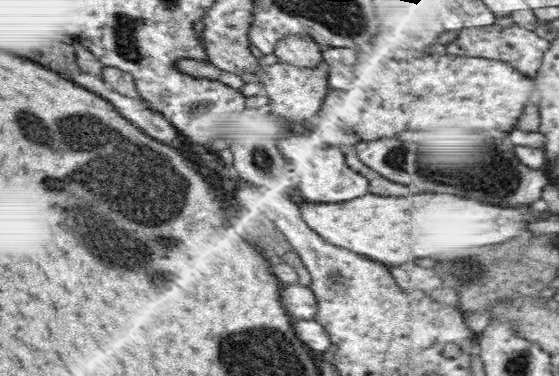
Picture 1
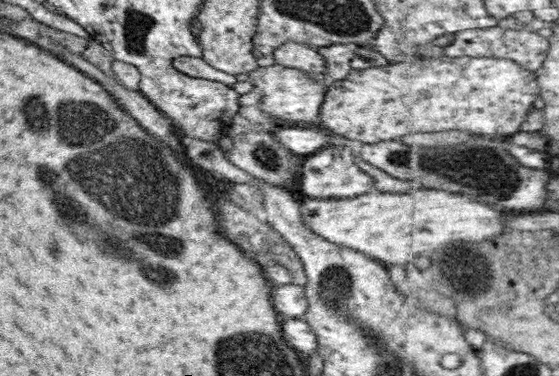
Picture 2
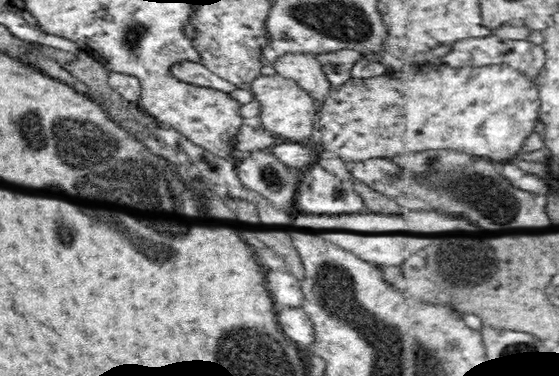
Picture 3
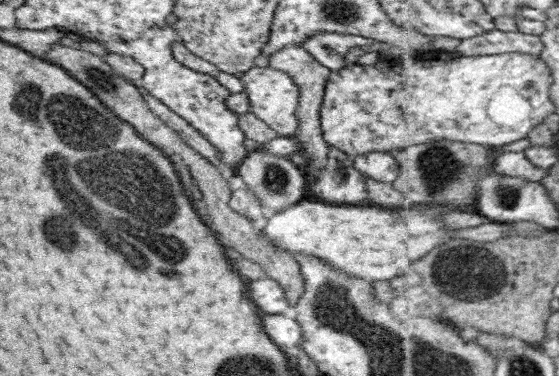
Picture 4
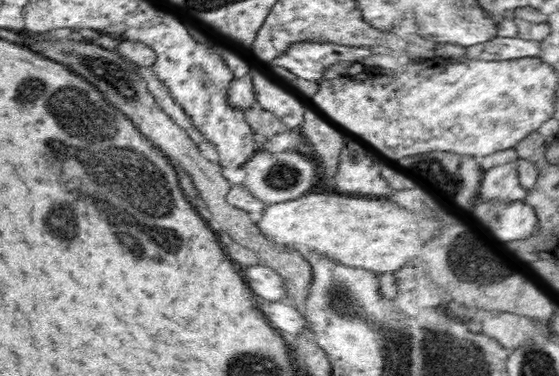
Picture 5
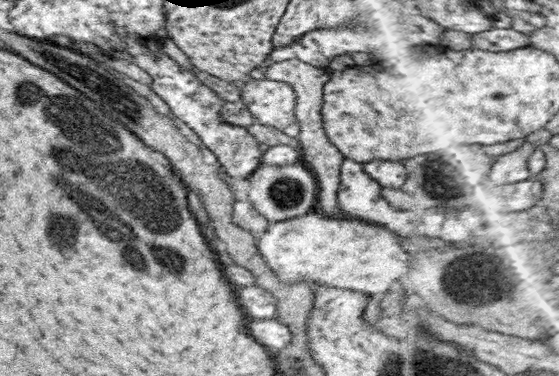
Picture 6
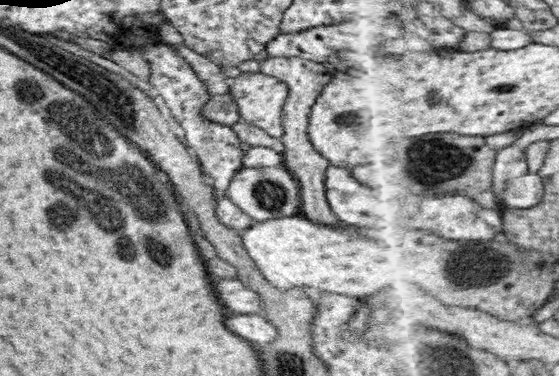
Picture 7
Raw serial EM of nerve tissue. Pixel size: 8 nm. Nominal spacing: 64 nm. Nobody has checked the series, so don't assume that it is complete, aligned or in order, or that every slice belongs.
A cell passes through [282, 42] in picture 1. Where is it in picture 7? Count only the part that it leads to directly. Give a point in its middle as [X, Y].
[306, 79]

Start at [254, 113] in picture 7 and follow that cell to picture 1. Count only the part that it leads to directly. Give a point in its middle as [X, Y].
[295, 94]

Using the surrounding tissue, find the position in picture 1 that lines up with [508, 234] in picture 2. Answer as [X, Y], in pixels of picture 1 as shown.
[512, 237]

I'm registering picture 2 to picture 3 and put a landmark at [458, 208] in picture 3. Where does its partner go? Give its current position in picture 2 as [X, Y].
[462, 186]

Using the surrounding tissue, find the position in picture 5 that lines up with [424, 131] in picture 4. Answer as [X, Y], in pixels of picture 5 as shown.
[417, 139]

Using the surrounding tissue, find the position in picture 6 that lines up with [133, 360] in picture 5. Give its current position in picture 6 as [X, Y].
[139, 373]

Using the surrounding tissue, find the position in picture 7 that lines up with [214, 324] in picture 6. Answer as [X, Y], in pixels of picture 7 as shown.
[204, 319]

